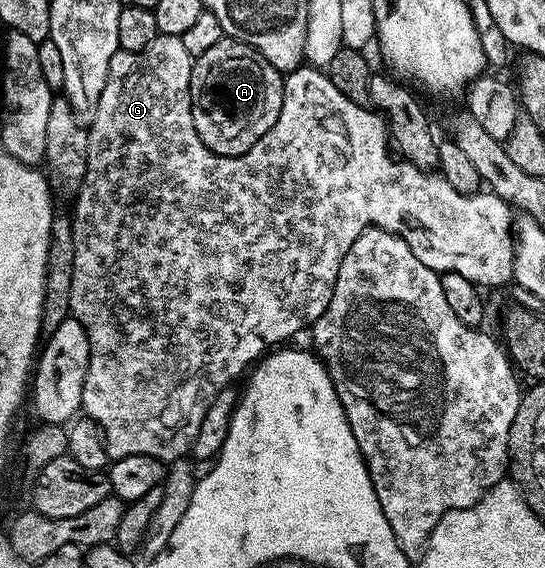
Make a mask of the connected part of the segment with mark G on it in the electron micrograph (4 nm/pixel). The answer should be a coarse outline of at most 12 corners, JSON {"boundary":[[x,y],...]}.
{"boundary":[[114,53],[71,213],[80,407],[181,459],[367,228],[481,289],[514,212],[327,71],[246,154]]}

